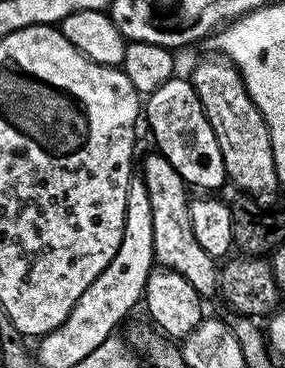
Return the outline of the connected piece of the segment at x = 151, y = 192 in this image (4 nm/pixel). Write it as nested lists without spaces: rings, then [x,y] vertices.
[[[161,153],[153,154],[143,163],[141,160],[140,177],[146,182],[148,197],[152,200],[154,258],[157,266],[180,273],[180,277],[184,277],[184,281],[188,281],[188,285],[192,285],[192,289],[196,289],[199,295],[209,297],[218,291],[220,267],[215,256],[200,249],[200,241],[196,241],[196,233],[192,233],[191,196],[186,195],[188,184],[182,180],[180,173],[176,173],[176,169],[172,169],[172,161],[168,161],[168,157]]]

